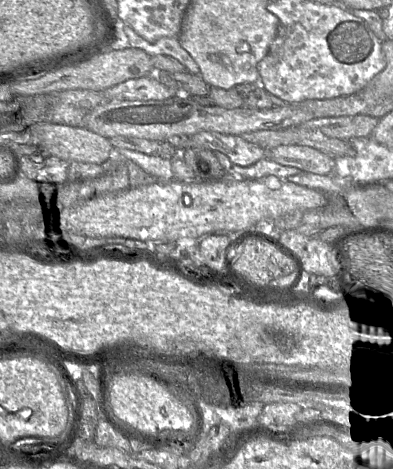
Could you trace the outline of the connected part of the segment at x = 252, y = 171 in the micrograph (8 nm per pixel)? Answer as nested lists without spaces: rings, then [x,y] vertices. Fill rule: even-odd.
[[[215,151],[215,152],[216,152],[216,155],[219,161],[221,162],[221,164],[225,167],[225,169],[228,172],[227,178],[259,179],[265,176],[276,176],[280,180],[287,180],[287,178],[290,176],[296,176],[296,175],[300,175],[300,173],[308,172],[308,171],[303,171],[296,167],[285,166],[285,165],[279,164],[270,158],[263,158],[259,160],[258,162],[252,165],[249,165],[249,166],[240,166],[240,165],[232,163],[229,157],[225,155],[224,153],[219,152],[219,151]]]

